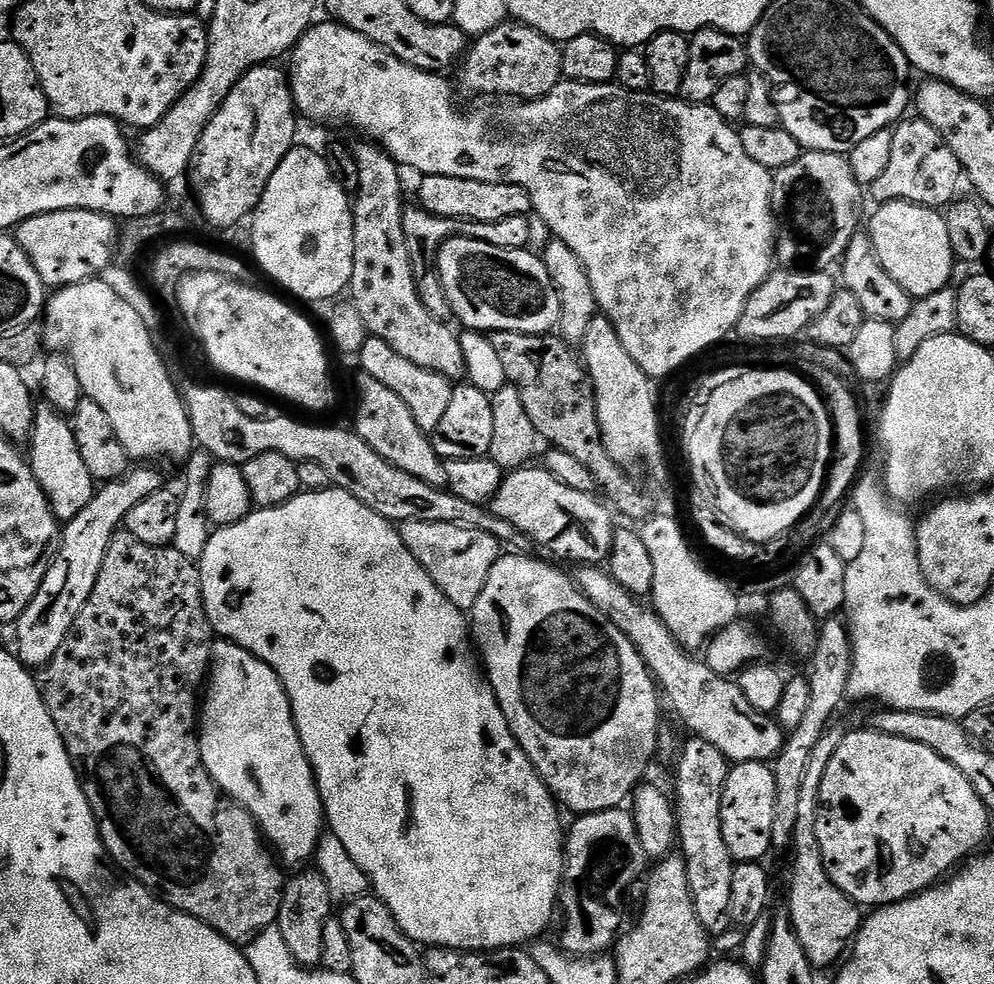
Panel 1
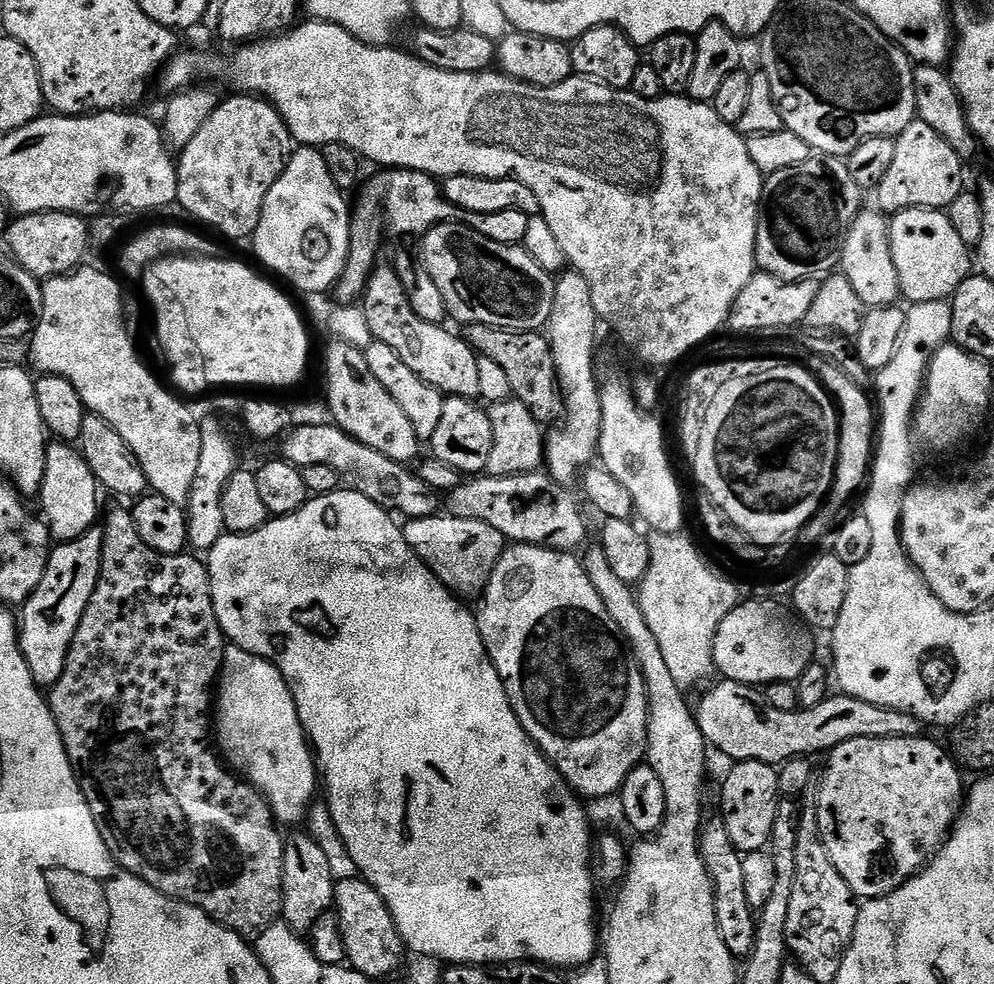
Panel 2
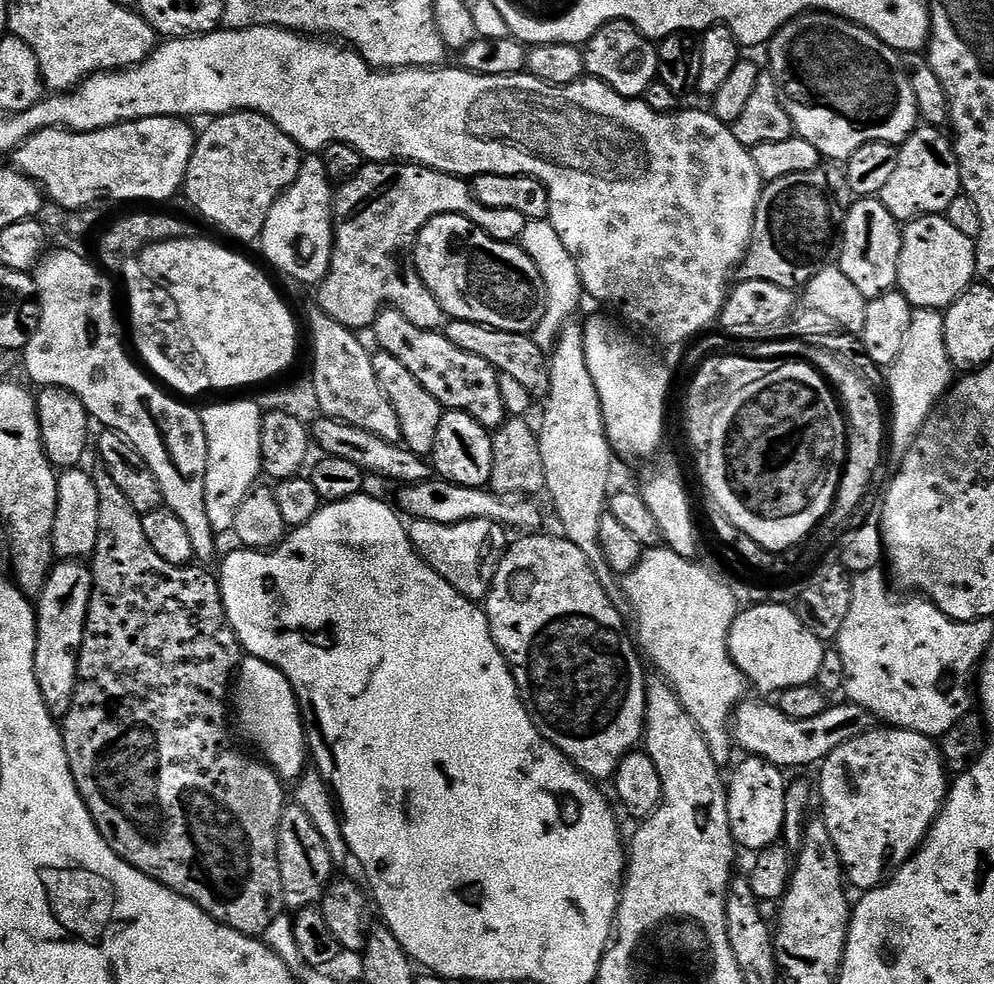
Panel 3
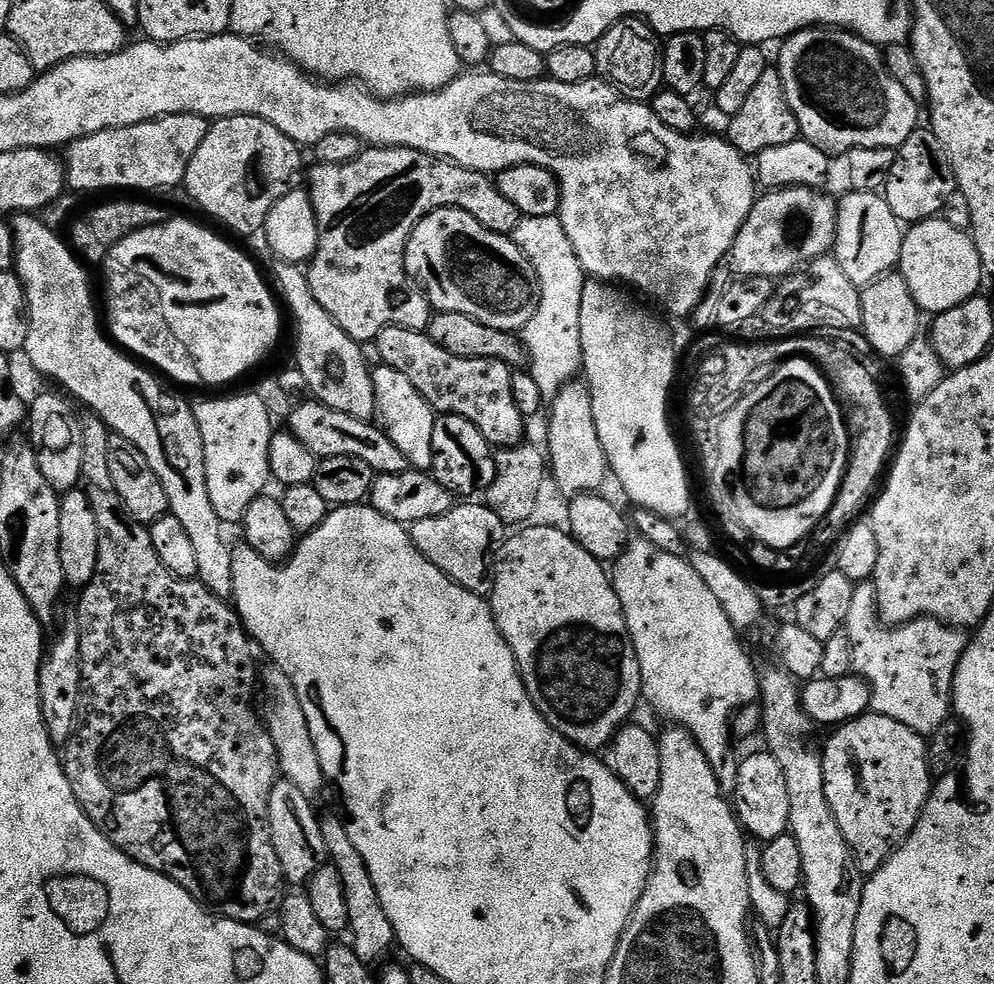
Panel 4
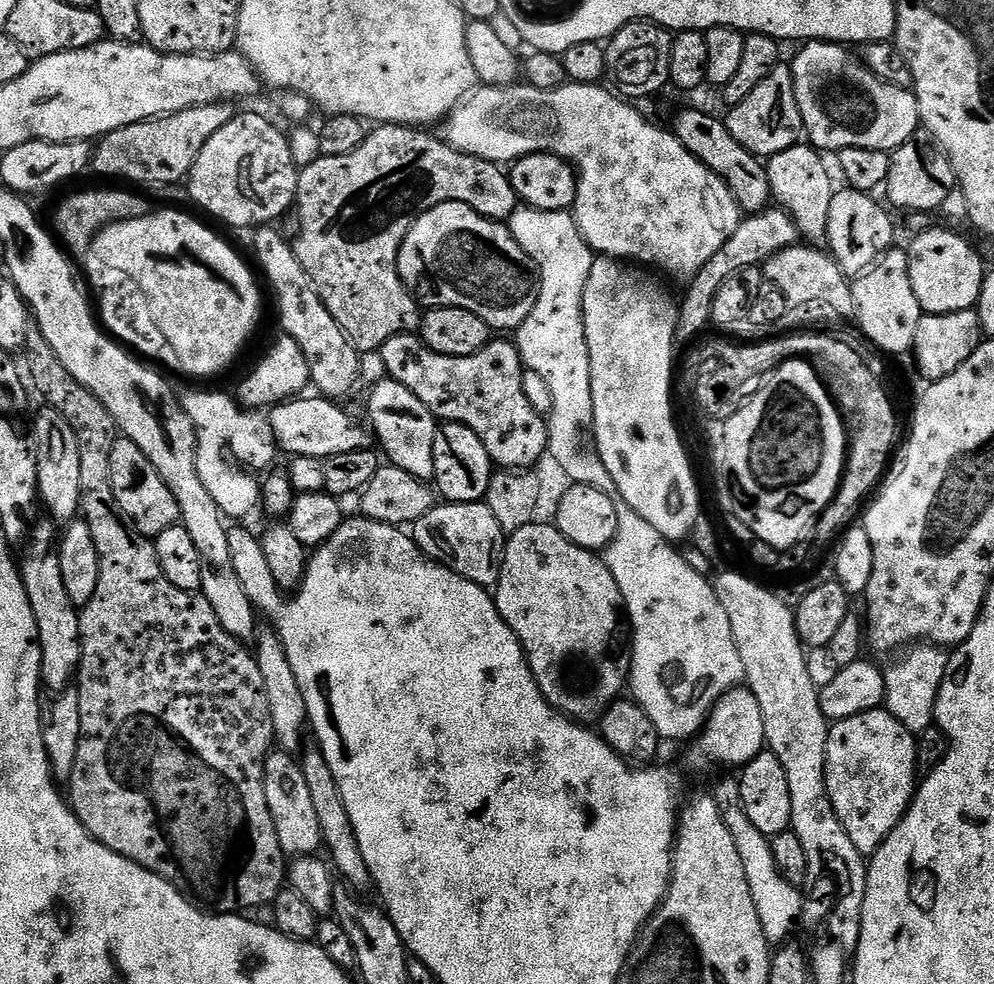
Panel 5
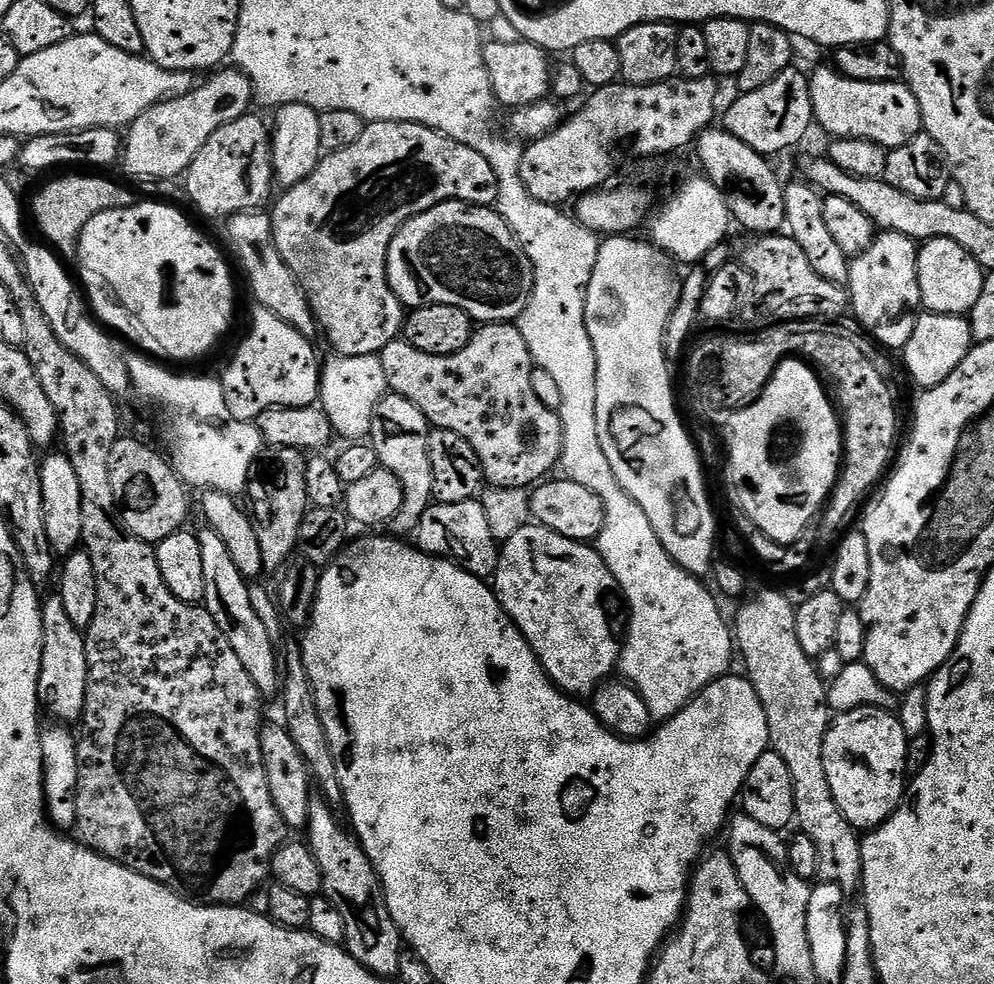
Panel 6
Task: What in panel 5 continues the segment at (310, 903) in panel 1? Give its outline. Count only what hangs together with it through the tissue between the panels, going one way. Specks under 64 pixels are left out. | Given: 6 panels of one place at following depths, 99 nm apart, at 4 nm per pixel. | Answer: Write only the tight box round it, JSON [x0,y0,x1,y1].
[264,750,324,857]

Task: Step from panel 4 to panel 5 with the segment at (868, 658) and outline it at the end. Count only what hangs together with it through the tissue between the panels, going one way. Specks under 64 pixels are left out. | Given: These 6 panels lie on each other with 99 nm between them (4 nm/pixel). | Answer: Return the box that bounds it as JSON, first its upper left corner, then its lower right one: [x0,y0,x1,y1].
[883,642,949,734]

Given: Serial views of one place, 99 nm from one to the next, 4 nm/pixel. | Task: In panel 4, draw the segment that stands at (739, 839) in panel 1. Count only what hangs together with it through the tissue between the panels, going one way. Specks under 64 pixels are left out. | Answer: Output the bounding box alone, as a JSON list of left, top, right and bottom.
[734,750,790,842]

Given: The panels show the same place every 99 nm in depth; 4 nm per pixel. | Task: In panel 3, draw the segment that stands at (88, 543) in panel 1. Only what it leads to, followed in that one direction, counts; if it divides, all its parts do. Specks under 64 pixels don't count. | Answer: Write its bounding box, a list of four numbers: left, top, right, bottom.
[34,560,92,718]

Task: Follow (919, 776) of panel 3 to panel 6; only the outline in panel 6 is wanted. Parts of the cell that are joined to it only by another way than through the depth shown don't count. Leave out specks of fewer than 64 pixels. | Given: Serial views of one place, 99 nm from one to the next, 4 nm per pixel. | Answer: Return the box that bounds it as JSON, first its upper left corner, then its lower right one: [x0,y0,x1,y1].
[822,708,910,830]

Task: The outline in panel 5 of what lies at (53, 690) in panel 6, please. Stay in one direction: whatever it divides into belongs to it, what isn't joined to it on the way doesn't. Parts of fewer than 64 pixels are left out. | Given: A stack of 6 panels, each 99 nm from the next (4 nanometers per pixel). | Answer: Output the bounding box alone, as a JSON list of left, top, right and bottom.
[18,524,80,694]

